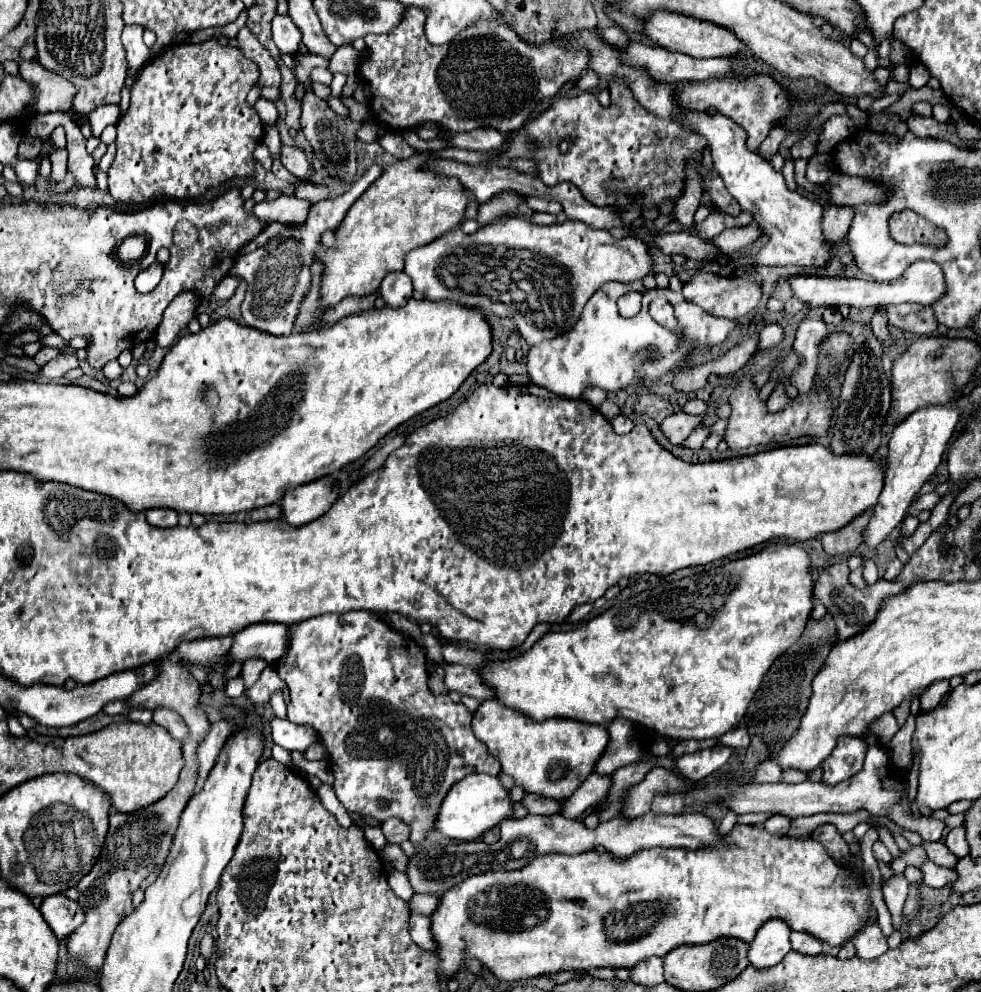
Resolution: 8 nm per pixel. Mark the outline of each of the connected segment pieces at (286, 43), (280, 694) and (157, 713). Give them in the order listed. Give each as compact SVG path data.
M276 14L272 20L272 34L274 34L274 42L280 48L280 52L284 54L294 54L298 52L298 44L300 44L300 32L298 26L292 22L292 18L288 14Z
M276 690L270 698L270 704L272 704L272 710L278 718L286 718L286 702L284 702L284 690Z
M156 708L154 710L154 722L164 726L178 740L184 740L186 732L188 732L184 720L174 710L170 710L170 708Z

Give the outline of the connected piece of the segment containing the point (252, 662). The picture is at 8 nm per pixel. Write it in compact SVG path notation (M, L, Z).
M250 658L250 660L246 660L246 664L242 666L242 680L244 680L244 684L246 684L246 688L250 688L256 680L258 680L258 676L260 676L260 672L266 668L268 664L264 662L264 660L258 660L258 658Z

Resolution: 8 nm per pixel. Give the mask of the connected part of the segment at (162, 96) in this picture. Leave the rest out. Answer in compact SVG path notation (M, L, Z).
M216 38L212 40L206 40L206 42L200 42L200 44L172 44L168 48L164 48L156 58L152 58L138 74L136 78L136 84L130 92L130 108L128 112L118 120L116 128L118 128L118 138L116 138L116 144L118 144L118 152L116 152L116 158L114 158L114 164L110 166L108 170L108 190L112 194L112 198L118 202L118 204L124 204L124 206L130 206L130 204L150 204L150 202L156 202L156 200L162 200L162 198L170 198L170 200L186 200L186 198L194 198L194 196L200 196L202 192L206 192L210 186L218 186L234 176L240 176L240 178L254 178L254 146L262 140L264 136L264 126L260 122L260 116L258 112L246 104L246 94L250 92L250 88L258 82L258 76L260 76L260 70L258 66L248 60L236 46L222 46Z

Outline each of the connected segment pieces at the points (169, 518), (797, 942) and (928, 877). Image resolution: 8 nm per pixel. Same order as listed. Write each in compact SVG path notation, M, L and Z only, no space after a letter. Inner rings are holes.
M152 508L150 512L146 512L146 520L158 528L170 528L178 524L178 512L170 508Z
M792 932L790 946L794 952L800 952L800 954L820 954L822 952L822 942L804 932Z
M926 860L926 862L920 866L920 872L922 872L922 884L924 884L924 886L930 886L930 888L944 888L944 886L948 886L950 882L958 880L958 872L954 872L952 868L936 866L936 864L930 862L930 860Z

